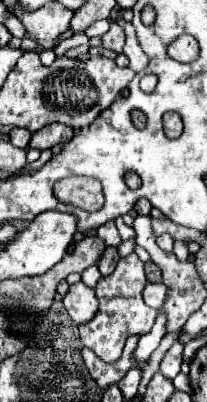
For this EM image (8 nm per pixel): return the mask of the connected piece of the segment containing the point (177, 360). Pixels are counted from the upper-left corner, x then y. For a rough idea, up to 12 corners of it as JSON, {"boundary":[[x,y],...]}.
{"boundary":[[176,341],[160,361],[160,373],[174,379],[180,373],[184,345]]}

